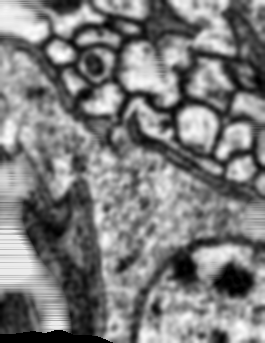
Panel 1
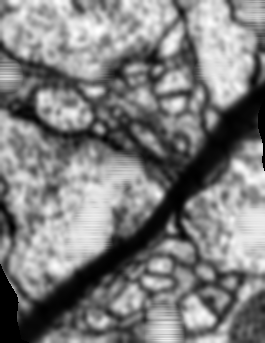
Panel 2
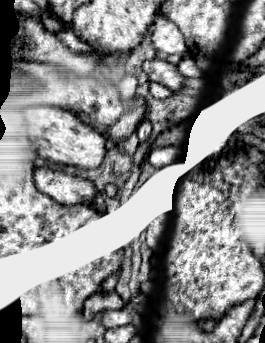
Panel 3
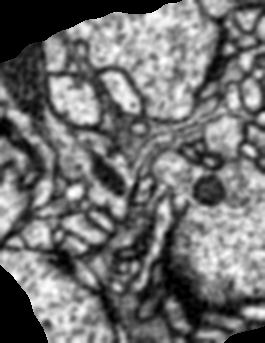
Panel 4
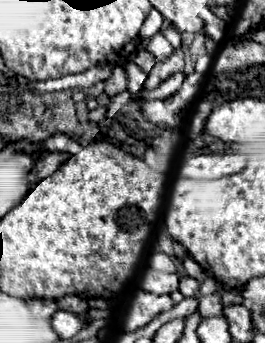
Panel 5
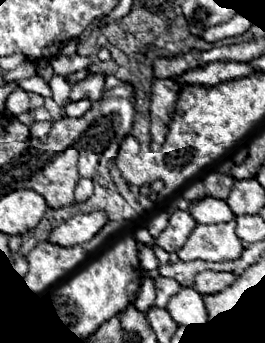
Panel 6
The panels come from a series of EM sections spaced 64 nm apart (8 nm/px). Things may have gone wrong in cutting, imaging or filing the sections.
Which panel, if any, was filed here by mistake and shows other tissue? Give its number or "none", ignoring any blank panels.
1

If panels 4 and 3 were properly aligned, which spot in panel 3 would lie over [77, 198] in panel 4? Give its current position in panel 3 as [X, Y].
[138, 80]

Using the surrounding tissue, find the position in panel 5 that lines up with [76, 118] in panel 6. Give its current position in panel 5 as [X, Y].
[179, 85]

